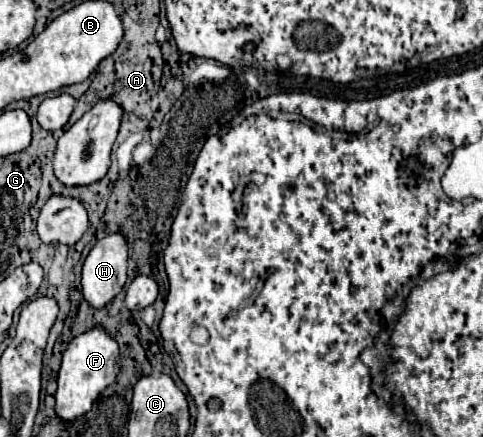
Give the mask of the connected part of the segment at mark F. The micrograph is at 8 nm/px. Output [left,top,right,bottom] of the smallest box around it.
[56,325,118,421]

